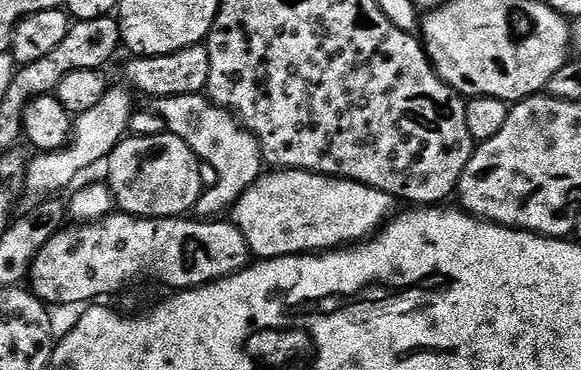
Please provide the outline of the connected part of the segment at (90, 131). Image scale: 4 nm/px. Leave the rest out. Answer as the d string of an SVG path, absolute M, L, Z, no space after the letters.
M125 90L109 91L93 109L76 116L70 144L53 153L42 152L28 162L24 192L33 197L45 197L67 188L85 169L105 158L125 133L128 134L134 115L133 99Z

